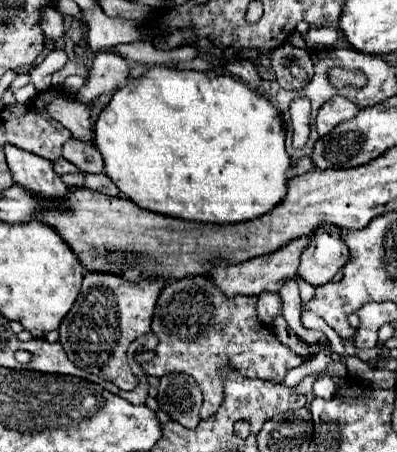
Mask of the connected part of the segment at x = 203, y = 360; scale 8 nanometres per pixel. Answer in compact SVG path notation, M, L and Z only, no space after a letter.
M206 276L172 280L156 302L152 332L158 336L158 348L148 362L148 374L162 376L168 372L186 372L198 382L204 404L201 420L216 414L222 404L222 380L218 368L232 364L244 376L280 382L290 368L304 360L294 350L284 346L256 316L256 296L226 298Z

